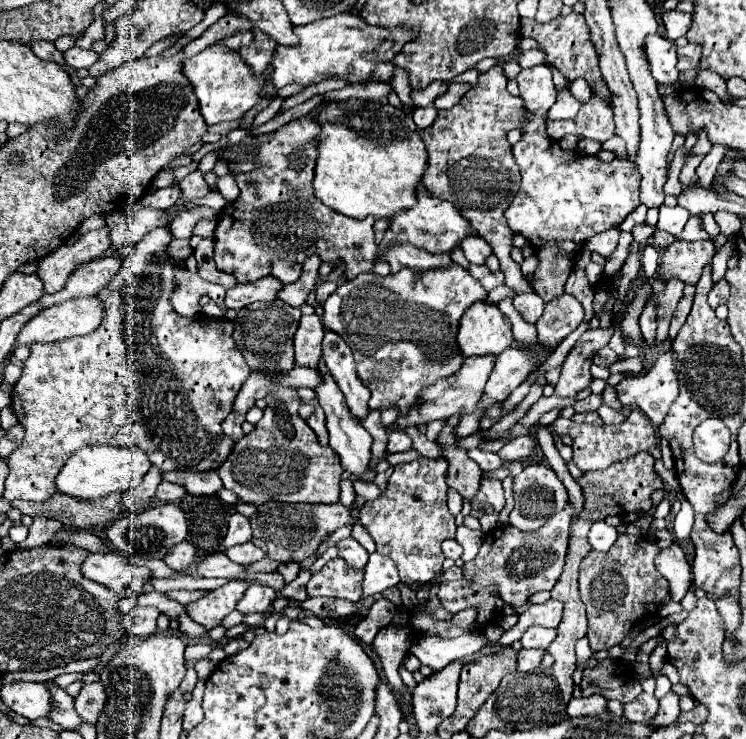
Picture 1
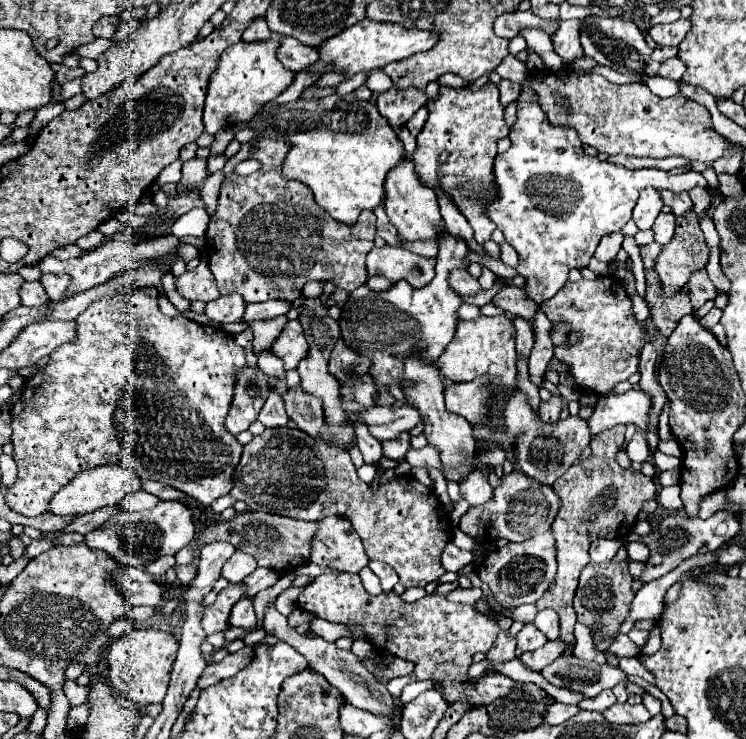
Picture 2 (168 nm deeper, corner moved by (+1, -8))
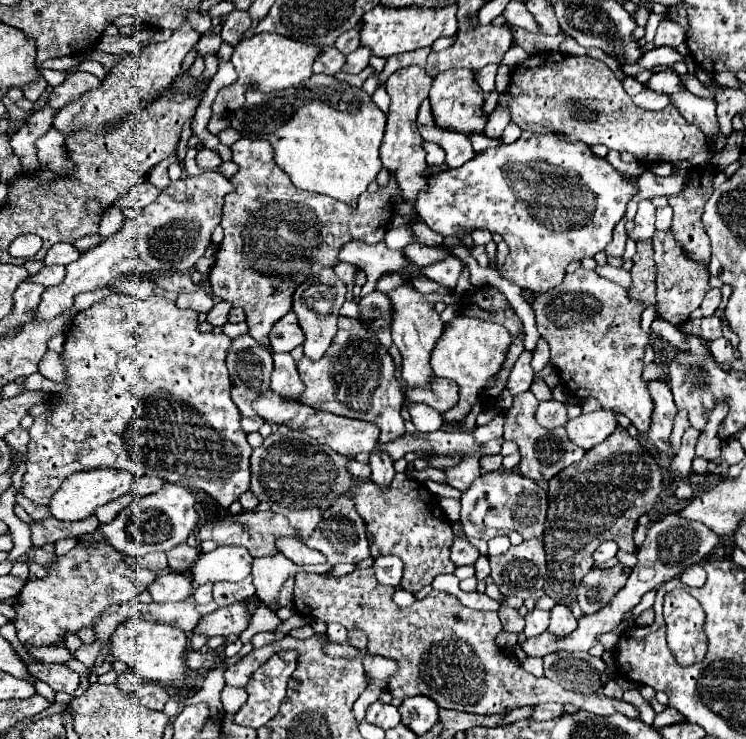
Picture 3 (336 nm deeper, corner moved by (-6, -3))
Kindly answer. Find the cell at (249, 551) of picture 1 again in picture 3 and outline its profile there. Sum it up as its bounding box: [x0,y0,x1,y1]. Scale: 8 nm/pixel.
[192,547,252,585]

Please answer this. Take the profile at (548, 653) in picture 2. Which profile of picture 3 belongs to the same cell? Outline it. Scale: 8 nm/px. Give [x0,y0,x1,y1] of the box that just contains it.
[522,513,720,657]

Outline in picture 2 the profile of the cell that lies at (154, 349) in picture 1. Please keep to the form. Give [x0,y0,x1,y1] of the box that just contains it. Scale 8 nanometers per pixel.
[5,288,245,516]

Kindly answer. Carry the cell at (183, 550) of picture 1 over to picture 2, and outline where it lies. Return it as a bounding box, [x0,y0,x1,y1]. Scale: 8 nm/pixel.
[145,556,175,576]

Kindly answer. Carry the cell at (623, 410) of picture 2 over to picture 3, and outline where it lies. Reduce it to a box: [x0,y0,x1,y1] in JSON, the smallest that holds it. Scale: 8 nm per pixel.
[566,409,620,449]

